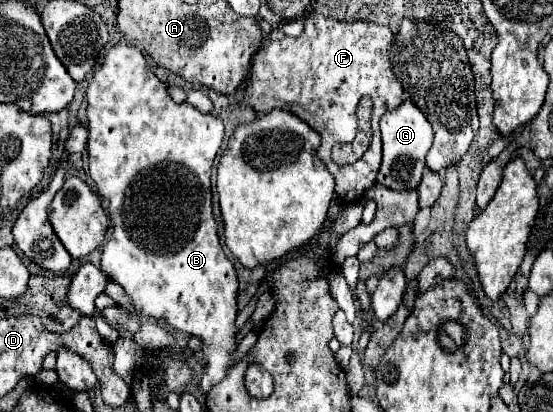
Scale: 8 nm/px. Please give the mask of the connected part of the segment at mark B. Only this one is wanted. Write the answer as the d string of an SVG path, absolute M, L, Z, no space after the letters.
M117 44L107 52L103 66L89 82L87 102L89 174L99 194L109 198L109 218L113 222L113 234L101 252L101 270L109 280L123 286L139 314L153 320L163 318L175 330L201 338L206 365L199 388L207 394L223 380L235 352L237 274L217 238L209 184L211 166L225 134L223 122L189 104L175 104L167 94L167 84L149 70L143 54L125 44Z

